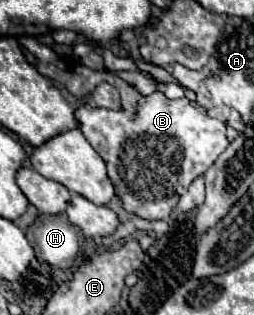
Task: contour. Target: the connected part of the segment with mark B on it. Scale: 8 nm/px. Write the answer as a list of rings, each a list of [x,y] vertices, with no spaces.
[[[20,37],[18,41],[40,59],[38,71],[42,75],[66,85],[66,89],[76,97],[88,95],[102,81],[112,83],[120,91],[122,111],[92,109],[84,105],[76,111],[76,119],[88,143],[106,161],[108,177],[112,179],[116,195],[122,199],[126,211],[148,221],[168,219],[170,211],[178,203],[178,197],[182,197],[190,183],[198,175],[204,175],[206,169],[228,147],[226,125],[208,117],[204,111],[198,111],[186,97],[170,101],[162,91],[142,97],[120,77],[92,71],[82,63],[64,63],[50,47],[40,45],[34,37]]]

